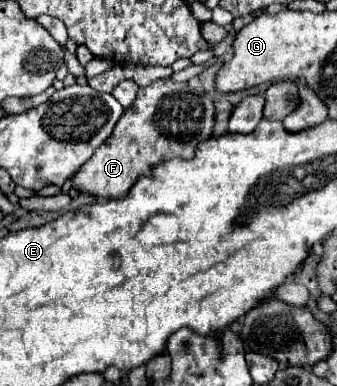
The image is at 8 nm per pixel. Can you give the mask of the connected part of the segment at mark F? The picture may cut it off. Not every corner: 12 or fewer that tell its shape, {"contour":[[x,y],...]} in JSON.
{"contour":[[163,78],[139,88],[71,178],[103,200],[213,132],[211,98]]}

